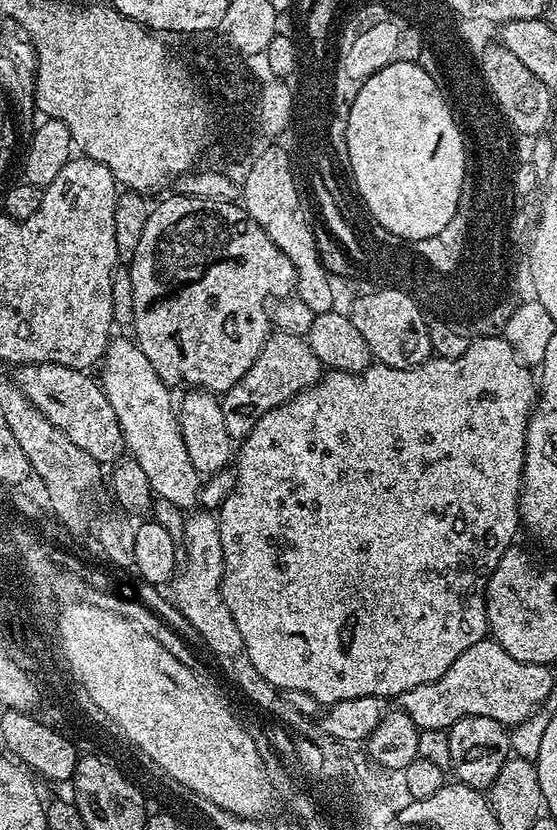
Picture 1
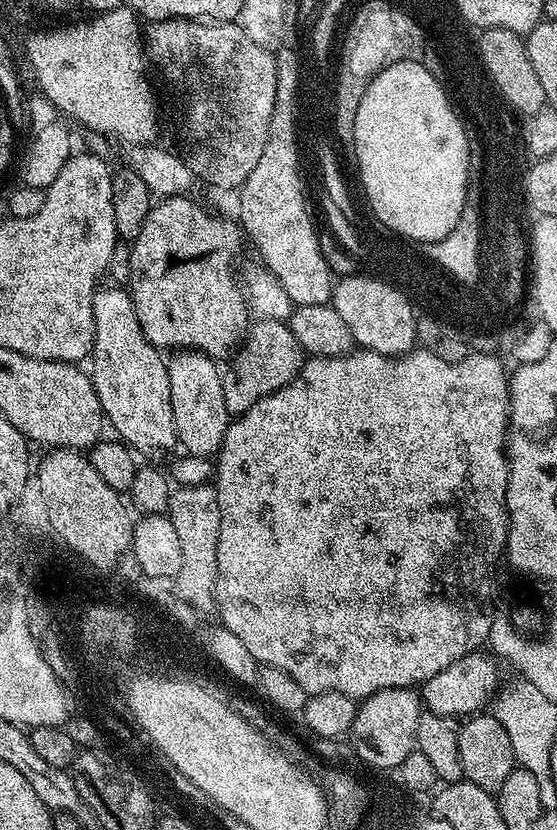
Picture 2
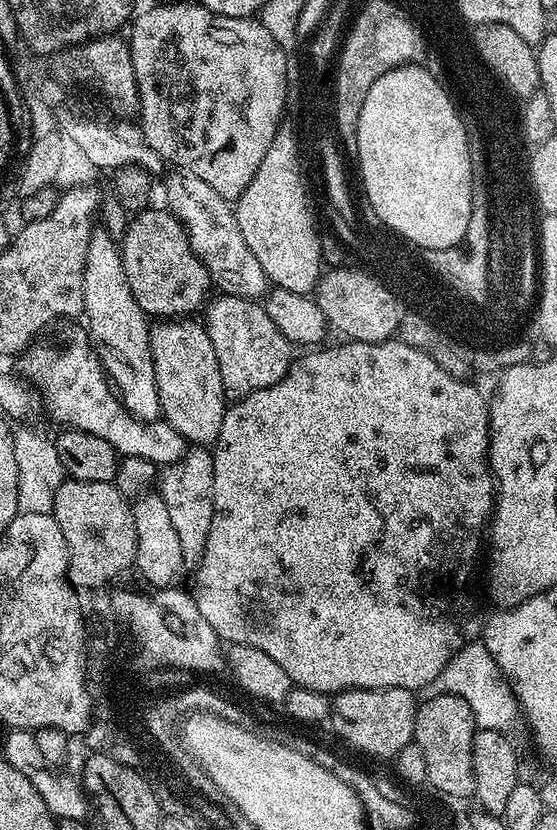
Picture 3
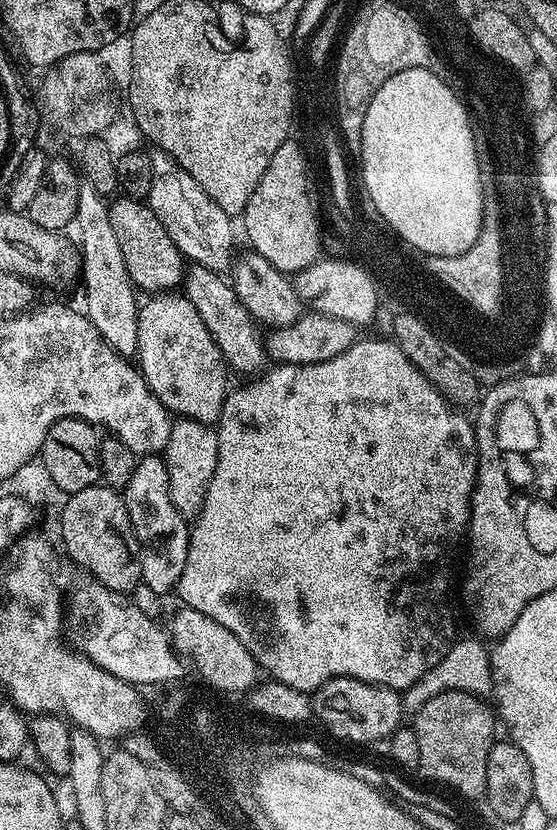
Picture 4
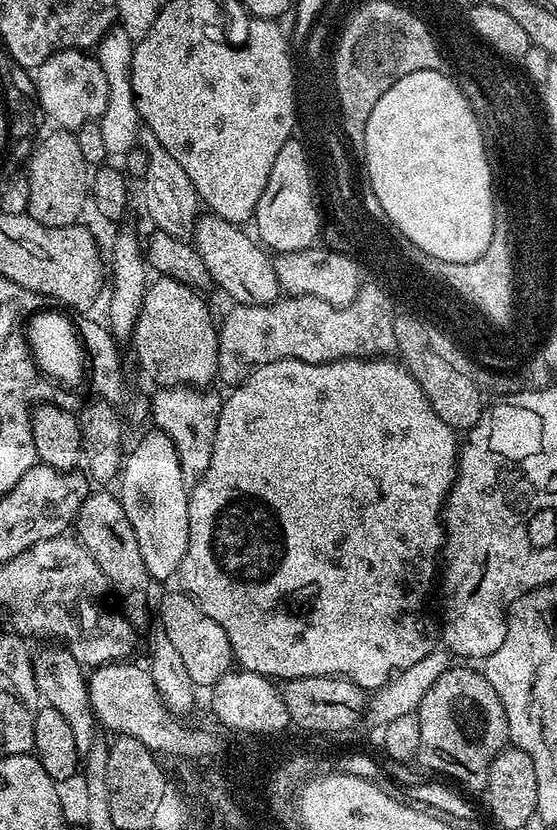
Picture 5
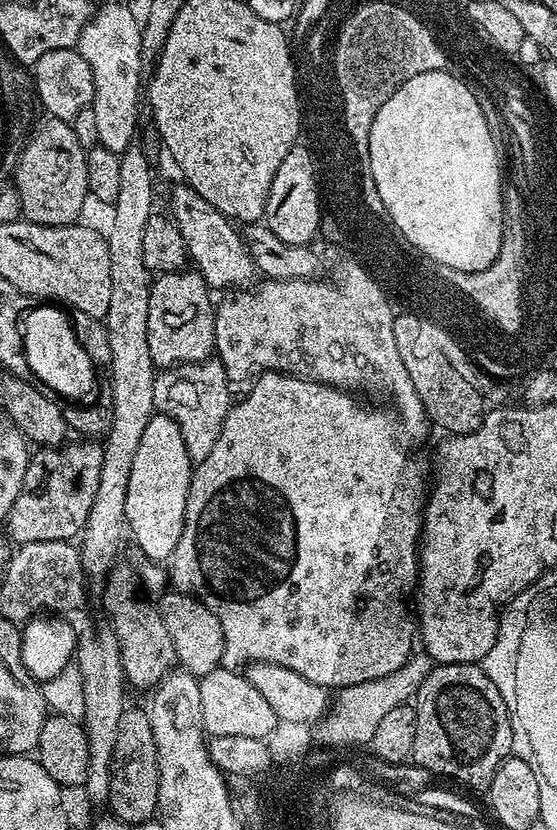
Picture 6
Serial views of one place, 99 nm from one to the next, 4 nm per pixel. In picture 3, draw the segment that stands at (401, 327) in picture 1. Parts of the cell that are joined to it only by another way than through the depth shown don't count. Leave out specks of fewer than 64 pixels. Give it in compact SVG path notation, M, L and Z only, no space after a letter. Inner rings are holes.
M359 267L332 268L329 272L327 269L316 286L314 299L329 325L344 335L341 337L367 344L380 344L383 340L391 339L389 330L396 317L395 305L391 296L377 287Z

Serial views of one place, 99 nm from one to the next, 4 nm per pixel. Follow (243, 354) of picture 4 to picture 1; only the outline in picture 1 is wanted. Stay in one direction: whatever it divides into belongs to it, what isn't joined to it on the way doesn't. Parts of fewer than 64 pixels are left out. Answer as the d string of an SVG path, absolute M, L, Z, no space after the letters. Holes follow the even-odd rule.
M273 331L264 343L264 349L258 354L254 366L230 386L219 397L222 406L222 419L226 425L226 434L232 436L233 441L245 440L254 430L258 418L286 401L292 400L300 392L319 382L322 375L320 359L310 350L307 339L303 336Z

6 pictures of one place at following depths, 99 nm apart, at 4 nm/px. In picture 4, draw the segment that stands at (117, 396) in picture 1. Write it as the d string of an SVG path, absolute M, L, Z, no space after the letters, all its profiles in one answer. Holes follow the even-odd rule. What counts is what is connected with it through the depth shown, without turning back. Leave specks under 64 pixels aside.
M81 183L78 194L78 210L74 228L80 231L80 244L78 240L78 251L80 253L80 270L82 281L84 280L84 300L88 303L86 315L91 324L102 334L102 338L112 349L127 358L135 357L138 350L138 300L136 304L137 289L134 287L130 274L126 270L126 262L122 258L122 250L118 246L118 237L114 234L114 226L110 226L110 214L108 213L109 201L103 196L99 196L94 190L94 186L88 183Z

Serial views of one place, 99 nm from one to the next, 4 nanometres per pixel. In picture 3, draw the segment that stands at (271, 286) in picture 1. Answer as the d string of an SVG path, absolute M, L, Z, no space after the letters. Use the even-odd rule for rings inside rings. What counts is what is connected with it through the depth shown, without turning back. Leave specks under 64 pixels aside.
M156 207L145 208L128 221L126 238L120 244L126 282L130 282L130 294L134 294L134 302L138 302L145 316L188 318L205 307L213 283L206 265L191 248L184 223L167 207Z

